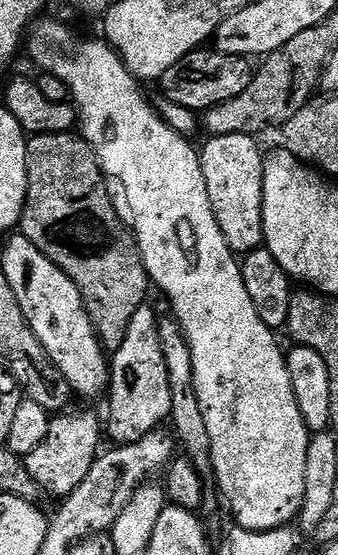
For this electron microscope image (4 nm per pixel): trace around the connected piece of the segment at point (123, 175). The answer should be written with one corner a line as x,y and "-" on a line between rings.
41,19
32,26
27,35
27,53
38,65
41,71
53,73
66,84
71,94
72,104
79,114
79,133
85,142
92,147
93,154
97,156
97,162
101,165
101,172
106,178
115,180
121,184
125,192
125,201
133,212
131,220
131,232
137,239
137,246
141,252
141,258
145,269
149,272
149,280
154,286
157,285
165,292
165,297
173,307
172,314
179,323
189,346
191,357
195,363
195,391
199,395
199,407
203,407
203,420
207,423
207,431
211,435
211,463
213,464
212,480
217,481
216,488
220,496
229,500
229,509
238,526
250,529
253,532
267,532
272,529
283,529
292,526
298,520
301,511
301,500
305,491
305,472
307,471
307,447
311,436
309,429
303,423
303,411
299,411
299,403
293,394
291,387
291,375
287,371
285,353
277,346
278,334
259,319
259,311
255,311
255,303
251,303
251,294
247,287
243,287
243,275
241,274
241,261
238,254
227,247
227,239
223,239
223,231
219,231
219,223
215,219
215,211
211,207
211,199
207,195
207,183
203,179
201,170
201,158
196,148
192,149
190,138
180,137
167,123
158,115
156,108
145,98
142,82
131,75
131,71
123,63
123,59
109,46
108,41
98,39
92,41
89,37
76,37
65,25
57,21
45,21

